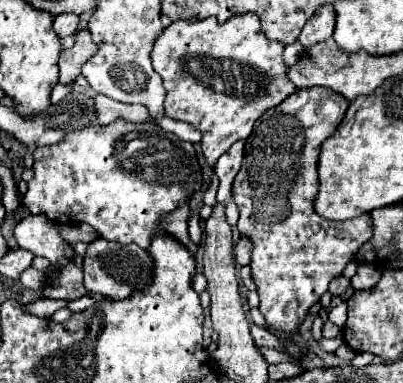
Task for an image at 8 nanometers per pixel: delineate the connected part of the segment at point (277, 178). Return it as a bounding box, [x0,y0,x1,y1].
[233,87,373,363]

